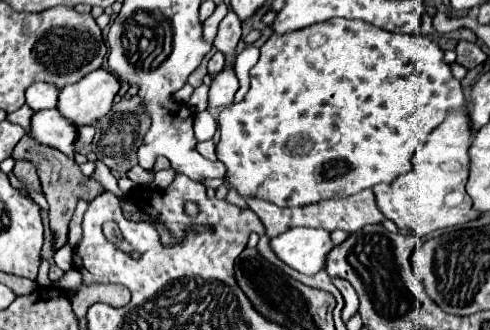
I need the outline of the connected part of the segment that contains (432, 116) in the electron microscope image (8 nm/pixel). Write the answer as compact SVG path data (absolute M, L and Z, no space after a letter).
M333 18L331 22L319 22L319 26L305 26L303 30L295 30L295 34L273 34L261 46L261 58L251 68L251 88L245 98L237 104L229 104L219 114L219 132L221 140L217 144L217 158L227 166L227 176L233 188L241 196L257 196L269 200L277 206L305 206L325 198L335 196L351 196L363 188L371 188L379 182L393 182L395 176L405 174L411 168L411 156L419 146L425 144L429 132L437 128L447 110L459 108L465 102L461 82L453 78L449 64L443 60L443 50L427 36L417 34L391 34L387 30L375 28L363 20L347 20L347 18Z

